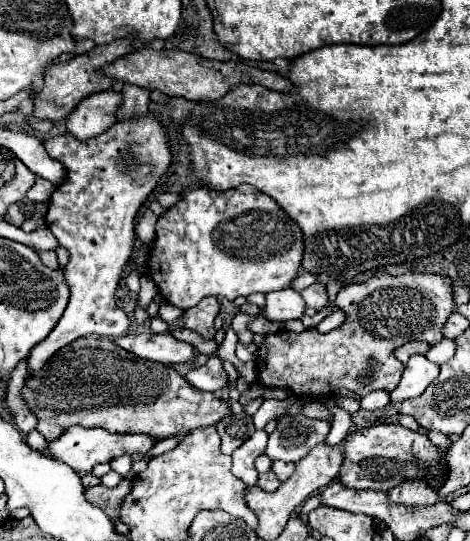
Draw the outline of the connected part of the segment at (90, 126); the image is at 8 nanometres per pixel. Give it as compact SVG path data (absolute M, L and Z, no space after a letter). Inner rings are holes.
M105 91L85 97L67 117L67 131L79 141L101 135L117 121L117 107L121 103L121 93Z

